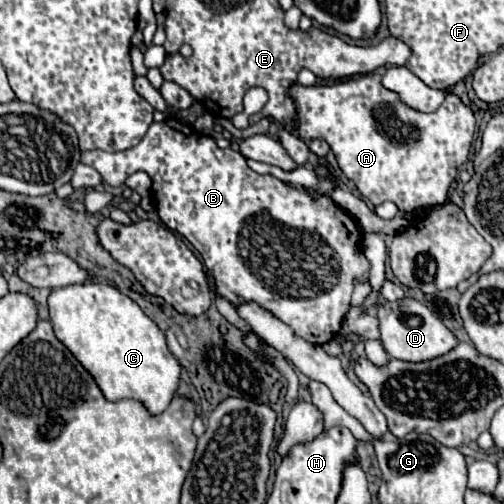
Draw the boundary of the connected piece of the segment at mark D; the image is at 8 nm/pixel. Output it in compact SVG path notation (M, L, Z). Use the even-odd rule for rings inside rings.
M403 297L401 301L383 301L377 305L377 319L381 331L381 345L387 355L401 361L429 361L445 355L457 345L455 335L429 311L423 303Z

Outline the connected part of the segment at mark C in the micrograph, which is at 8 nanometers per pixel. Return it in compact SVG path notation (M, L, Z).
M81 283L53 289L47 307L55 337L95 377L109 401L137 399L153 415L167 409L177 395L181 365L167 349L163 331L133 299L107 283Z

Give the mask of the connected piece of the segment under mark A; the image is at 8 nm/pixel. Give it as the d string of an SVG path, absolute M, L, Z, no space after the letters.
M367 73L357 79L337 81L331 85L293 85L289 95L297 101L299 109L299 137L303 141L323 139L329 143L339 169L345 173L349 181L355 183L359 193L369 199L375 207L383 201L393 201L399 211L409 213L419 207L437 207L447 201L447 193L451 183L457 177L457 169L467 161L471 151L471 141L475 133L475 115L469 105L461 101L459 95L447 93L441 107L433 113L417 113L409 109L397 97L397 93L385 89L381 85L379 73Z

